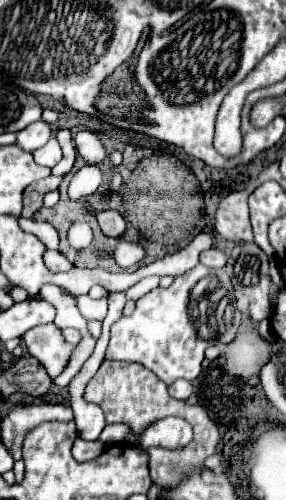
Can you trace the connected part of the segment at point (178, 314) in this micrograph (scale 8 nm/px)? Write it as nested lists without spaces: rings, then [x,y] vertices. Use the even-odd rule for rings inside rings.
[[[198,265],[190,275],[174,279],[174,283],[168,289],[152,289],[150,293],[142,295],[136,301],[136,309],[130,317],[120,317],[110,331],[110,345],[106,351],[106,359],[120,359],[120,361],[132,361],[140,363],[152,373],[156,373],[166,385],[174,383],[176,379],[196,379],[202,371],[202,359],[204,349],[222,341],[230,341],[224,333],[220,339],[202,339],[194,327],[192,321],[174,321],[176,319],[190,319],[188,313],[188,301],[190,301],[190,289],[206,275],[210,273],[198,273],[202,265]]]

